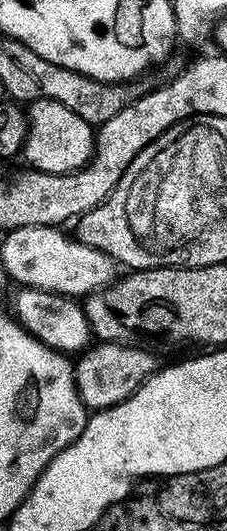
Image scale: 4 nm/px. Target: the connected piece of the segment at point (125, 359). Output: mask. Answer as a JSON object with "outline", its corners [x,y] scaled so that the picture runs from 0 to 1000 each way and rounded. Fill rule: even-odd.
{"outline":[[[423,644],[348,665],[326,685],[335,731],[374,768],[392,772],[498,768],[599,740],[665,712],[670,702],[696,693],[687,670],[617,653],[573,648]]]}

